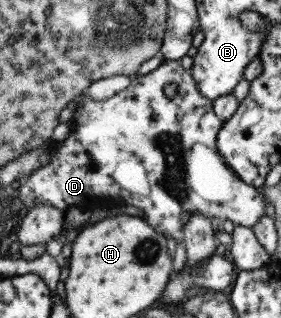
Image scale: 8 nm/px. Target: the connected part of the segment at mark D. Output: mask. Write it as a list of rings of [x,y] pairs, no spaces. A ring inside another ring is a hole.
[[[163,59],[155,70],[145,76],[136,76],[126,88],[107,99],[91,101],[85,99],[83,93],[70,105],[75,112],[69,120],[69,135],[61,143],[50,145],[47,164],[32,172],[16,188],[19,200],[27,210],[37,203],[49,203],[62,212],[69,207],[92,211],[115,204],[131,204],[143,210],[145,215],[141,218],[155,232],[169,234],[176,243],[183,238],[179,223],[181,212],[200,214],[219,223],[230,220],[233,225],[245,227],[252,227],[265,215],[263,199],[255,187],[237,177],[215,148],[222,122],[212,111],[212,101],[199,94],[190,72],[181,68],[177,61]],[[173,83],[175,94],[173,98],[167,98],[163,93],[163,84]]]

